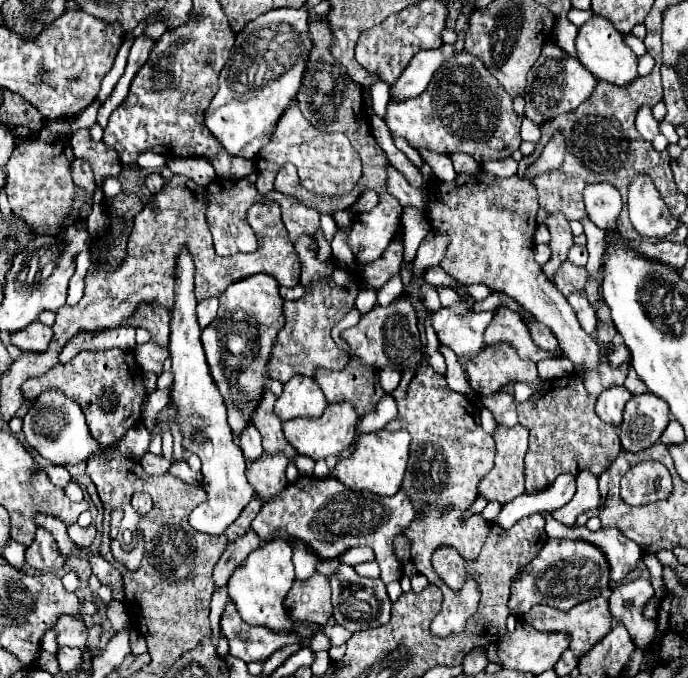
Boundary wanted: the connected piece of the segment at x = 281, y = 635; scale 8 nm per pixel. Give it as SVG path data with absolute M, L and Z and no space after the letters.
M232 602L226 604L226 614L222 616L222 634L230 642L230 654L244 662L264 662L270 654L288 644L300 644L302 648L310 646L310 638L300 638L294 632L272 632L246 624Z

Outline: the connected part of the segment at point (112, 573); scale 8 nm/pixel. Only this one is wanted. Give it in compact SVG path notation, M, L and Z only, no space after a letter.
M90 552L88 562L92 566L92 572L100 578L100 582L112 586L112 598L124 602L124 584L120 572L110 562L106 562L100 552Z

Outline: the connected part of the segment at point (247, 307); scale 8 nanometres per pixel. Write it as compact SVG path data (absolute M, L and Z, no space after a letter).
M256 274L228 286L228 290L220 296L218 316L202 330L202 344L206 350L206 360L216 380L216 386L226 402L228 426L232 428L234 438L238 438L246 430L246 426L252 422L252 414L256 412L256 406L262 400L266 382L270 380L266 368L272 356L272 348L276 344L276 336L282 328L284 328L284 298L280 296L280 286L276 284L276 280L272 280L272 276Z

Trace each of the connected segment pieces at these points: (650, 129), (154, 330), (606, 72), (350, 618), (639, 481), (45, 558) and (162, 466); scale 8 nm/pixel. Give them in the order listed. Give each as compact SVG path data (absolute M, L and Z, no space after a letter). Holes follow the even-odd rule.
M640 108L640 112L636 114L636 128L640 132L640 136L648 142L652 142L658 136L660 124L652 118L652 110L650 108Z
M142 304L136 310L136 316L128 320L130 326L146 328L150 332L152 342L156 342L162 348L168 348L170 340L170 312L164 312L164 308L156 308L156 304Z
M594 16L588 24L584 24L576 38L578 60L588 68L596 80L606 80L614 86L628 86L632 80L638 78L638 58L636 54L624 44L622 34L612 26L610 20L602 16Z
M342 564L334 576L330 576L332 584L332 606L336 622L350 632L358 632L364 628L374 628L386 624L390 620L390 598L382 580L372 580L356 574L356 570L348 564Z
M640 462L632 466L624 478L622 478L622 500L632 506L642 506L648 502L662 500L672 492L672 480L670 472L664 464L660 462ZM656 478L666 480L666 490L658 490L654 486Z
M38 530L34 542L26 548L26 562L37 570L51 571L61 569L66 558L60 554L54 536L48 530Z
M148 452L144 456L144 460L142 460L142 468L148 474L164 474L164 472L168 472L170 462L166 458L162 458L162 456L154 456L154 454Z

